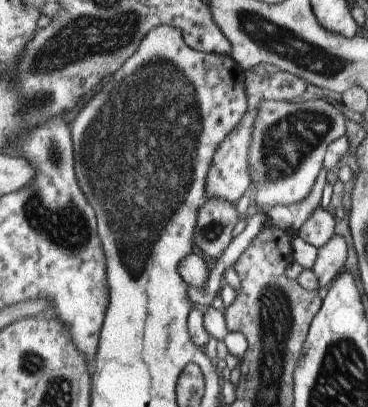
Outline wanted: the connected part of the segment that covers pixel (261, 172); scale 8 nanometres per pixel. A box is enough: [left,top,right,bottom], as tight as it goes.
[248,99,345,210]

